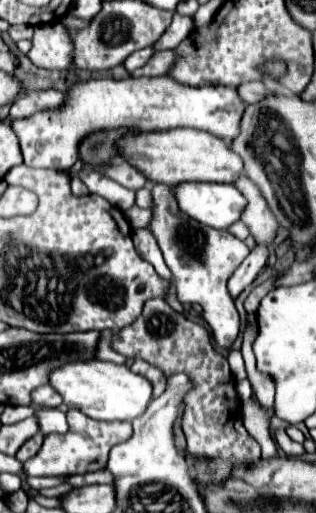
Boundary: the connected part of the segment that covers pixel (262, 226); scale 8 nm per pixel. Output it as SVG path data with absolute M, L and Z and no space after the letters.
M242 174L234 180L234 186L246 198L246 208L244 208L242 216L240 216L240 220L248 226L248 230L254 236L256 242L270 244L272 238L276 236L278 222L276 222L274 214L268 210L258 186L250 178L246 178Z

